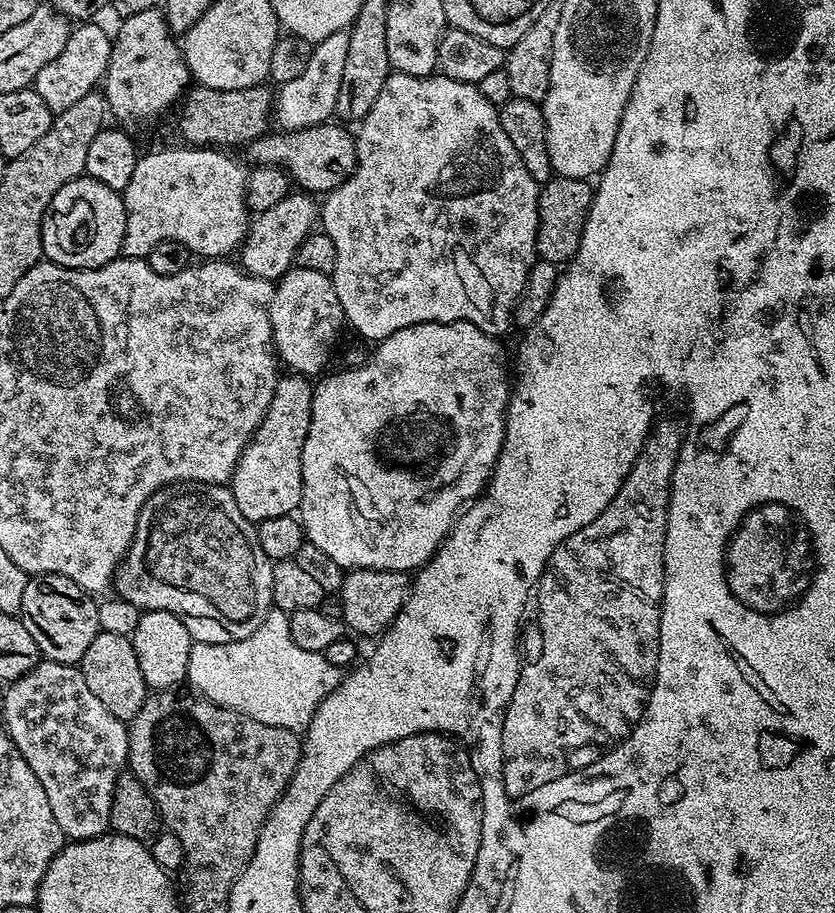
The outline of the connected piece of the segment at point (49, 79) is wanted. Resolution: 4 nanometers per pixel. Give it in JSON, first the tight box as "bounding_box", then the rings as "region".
{"bounding_box":[34,23,112,114],"region":[[[77,23],[68,33],[62,54],[38,70],[34,87],[38,94],[42,94],[42,102],[50,106],[53,114],[74,106],[74,102],[86,98],[86,94],[97,91],[104,79],[112,53],[112,36],[102,25],[96,23]]]}

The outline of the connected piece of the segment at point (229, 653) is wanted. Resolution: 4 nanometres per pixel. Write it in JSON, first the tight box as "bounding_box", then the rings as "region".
{"bounding_box":[187,607,342,733],"region":[[[273,607],[262,626],[258,626],[258,630],[250,634],[250,638],[242,638],[229,644],[193,643],[187,683],[193,684],[196,687],[193,689],[205,700],[218,706],[241,712],[250,718],[258,718],[258,722],[266,722],[266,726],[278,726],[282,730],[303,733],[321,700],[339,686],[342,670],[338,666],[330,666],[322,652],[302,650],[302,646],[294,646],[294,638],[290,638],[288,629],[288,618],[289,613]]]}

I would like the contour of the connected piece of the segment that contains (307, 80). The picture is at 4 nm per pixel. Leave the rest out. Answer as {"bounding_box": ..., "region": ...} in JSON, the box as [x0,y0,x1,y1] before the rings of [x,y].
{"bounding_box":[274,30,350,132],"region":[[[347,30],[343,32],[335,32],[330,34],[330,38],[322,38],[317,44],[311,45],[308,61],[306,62],[306,70],[302,70],[302,74],[298,74],[298,78],[293,78],[292,81],[279,85],[278,91],[274,96],[274,124],[281,132],[297,132],[303,128],[313,128],[319,124],[327,124],[336,116],[336,107],[338,106],[338,89],[342,87],[342,73],[346,66],[346,54],[350,51],[350,34]]]}

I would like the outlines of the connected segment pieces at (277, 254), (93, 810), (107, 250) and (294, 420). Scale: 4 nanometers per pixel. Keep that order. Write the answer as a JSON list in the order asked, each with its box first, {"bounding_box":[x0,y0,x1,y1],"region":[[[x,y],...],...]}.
[{"bounding_box":[238,190,318,282],"region":[[[296,190],[270,210],[259,213],[251,221],[248,234],[238,249],[239,267],[250,276],[273,282],[285,276],[288,269],[293,267],[298,246],[302,246],[304,239],[317,227],[318,204],[312,200],[315,199],[311,195]]]},{"bounding_box":[2,660,128,841],"region":[[[42,660],[36,664],[34,670],[26,673],[18,680],[11,681],[7,688],[2,706],[5,724],[3,724],[3,727],[6,729],[8,737],[14,742],[14,746],[22,754],[22,758],[26,758],[30,770],[34,770],[38,782],[42,782],[42,790],[46,790],[46,798],[50,801],[50,810],[54,810],[54,819],[58,821],[62,834],[69,841],[89,840],[95,836],[105,835],[110,828],[110,806],[114,802],[116,782],[125,771],[128,762],[128,724],[123,720],[114,718],[114,714],[110,714],[110,710],[106,710],[106,706],[103,706],[102,702],[91,693],[90,686],[82,677],[79,667],[75,665]]]},{"bounding_box":[42,174,126,268],"region":[[[87,174],[66,182],[42,218],[44,260],[64,268],[100,268],[121,255],[126,234],[124,197]]]},{"bounding_box":[230,375,314,522],"region":[[[287,375],[277,379],[274,398],[232,472],[230,487],[234,502],[253,522],[291,516],[299,509],[302,498],[302,446],[310,430],[314,384],[309,377]]]}]

